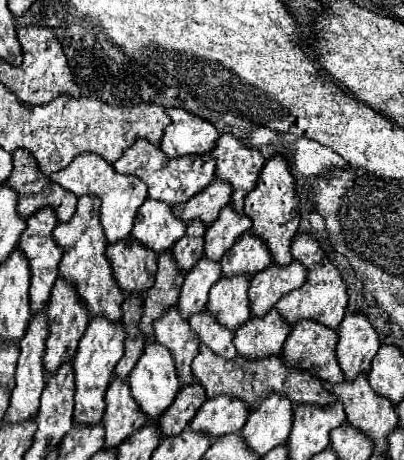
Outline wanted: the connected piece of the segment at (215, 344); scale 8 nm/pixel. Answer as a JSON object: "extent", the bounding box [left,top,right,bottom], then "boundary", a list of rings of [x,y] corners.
{"extent":[188,308,238,358],"boundary":[[[204,308],[204,312],[198,312],[196,316],[188,318],[192,330],[200,336],[200,342],[206,344],[214,354],[224,358],[234,358],[238,352],[234,348],[234,332],[218,324],[218,320]]]}

